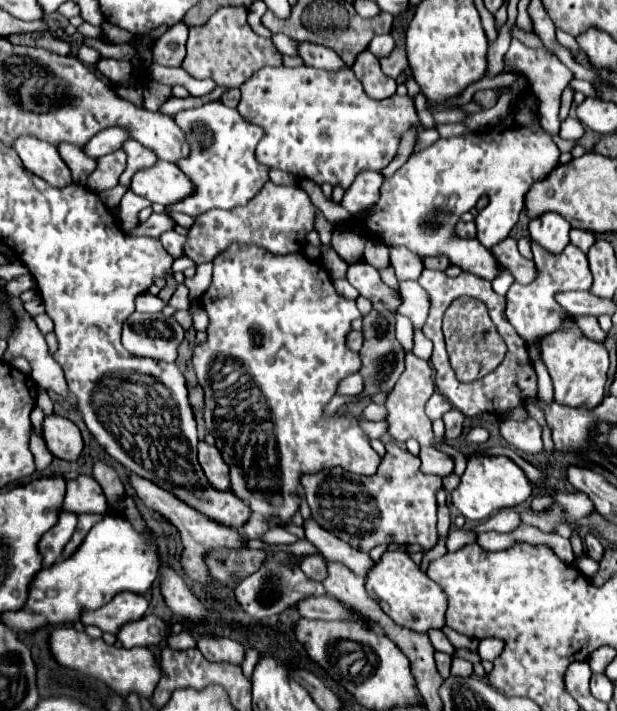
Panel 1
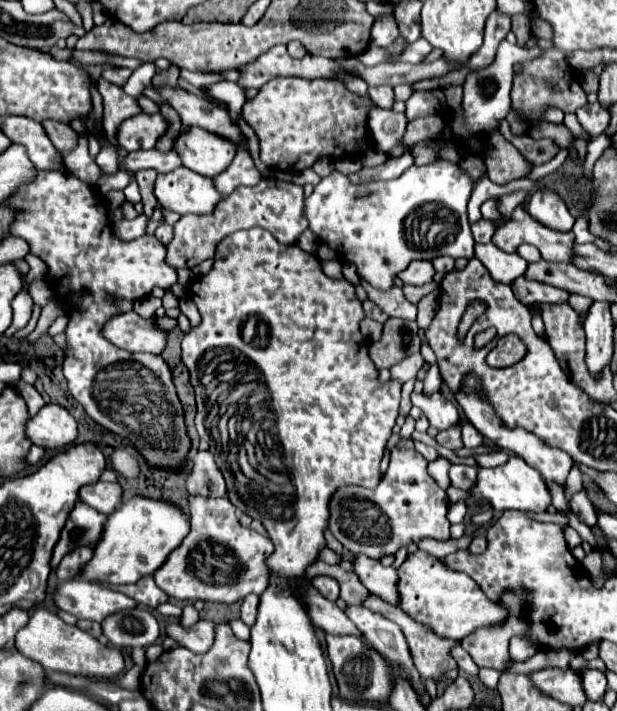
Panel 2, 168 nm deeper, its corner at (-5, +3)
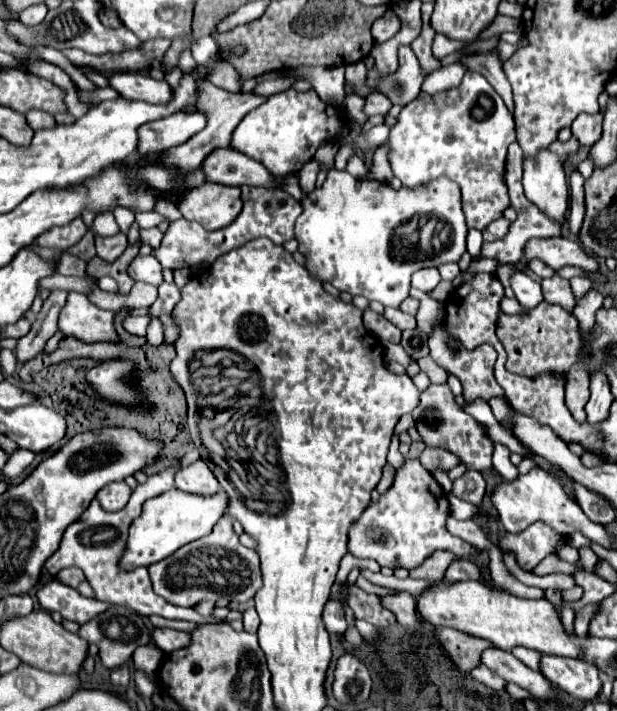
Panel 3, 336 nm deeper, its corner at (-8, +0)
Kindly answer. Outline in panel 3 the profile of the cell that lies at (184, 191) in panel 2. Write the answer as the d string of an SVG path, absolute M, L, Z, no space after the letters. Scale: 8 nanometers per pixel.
M203 182L187 192L183 190L177 198L177 208L183 218L199 222L205 230L217 230L225 228L241 212L239 194L235 186Z

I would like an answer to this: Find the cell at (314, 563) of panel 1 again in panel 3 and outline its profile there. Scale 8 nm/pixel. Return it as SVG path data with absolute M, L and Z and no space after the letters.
M331 598L325 608L323 608L323 622L329 634L343 634L347 628L347 620L345 620L345 610L341 600Z

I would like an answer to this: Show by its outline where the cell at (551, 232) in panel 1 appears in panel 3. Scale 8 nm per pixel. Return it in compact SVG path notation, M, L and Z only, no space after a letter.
M541 152L537 160L525 160L523 166L525 196L545 216L563 224L569 208L569 186L563 172L563 162L551 152Z

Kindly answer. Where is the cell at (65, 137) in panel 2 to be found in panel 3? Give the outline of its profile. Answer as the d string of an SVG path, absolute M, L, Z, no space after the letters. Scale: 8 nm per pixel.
M37 110L27 114L27 122L33 130L43 130L43 128L55 128L57 126L53 116L49 116L47 112L37 112Z

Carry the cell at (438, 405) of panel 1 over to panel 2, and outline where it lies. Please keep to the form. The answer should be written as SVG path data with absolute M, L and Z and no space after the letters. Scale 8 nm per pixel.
M422 391L420 393L412 393L412 405L420 407L422 413L426 415L426 419L430 421L432 427L436 427L438 431L444 431L444 429L450 429L454 425L458 425L460 421L460 413L458 413L458 407L452 399L448 399L442 391L436 391L432 395L424 395Z

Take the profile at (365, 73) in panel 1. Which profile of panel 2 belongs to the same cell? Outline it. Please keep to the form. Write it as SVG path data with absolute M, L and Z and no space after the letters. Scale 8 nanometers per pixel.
M390 85L370 87L370 89L368 89L368 97L374 101L374 105L376 105L376 107L382 107L382 109L392 109L392 103L394 103L394 93L392 93L392 87L390 87Z

